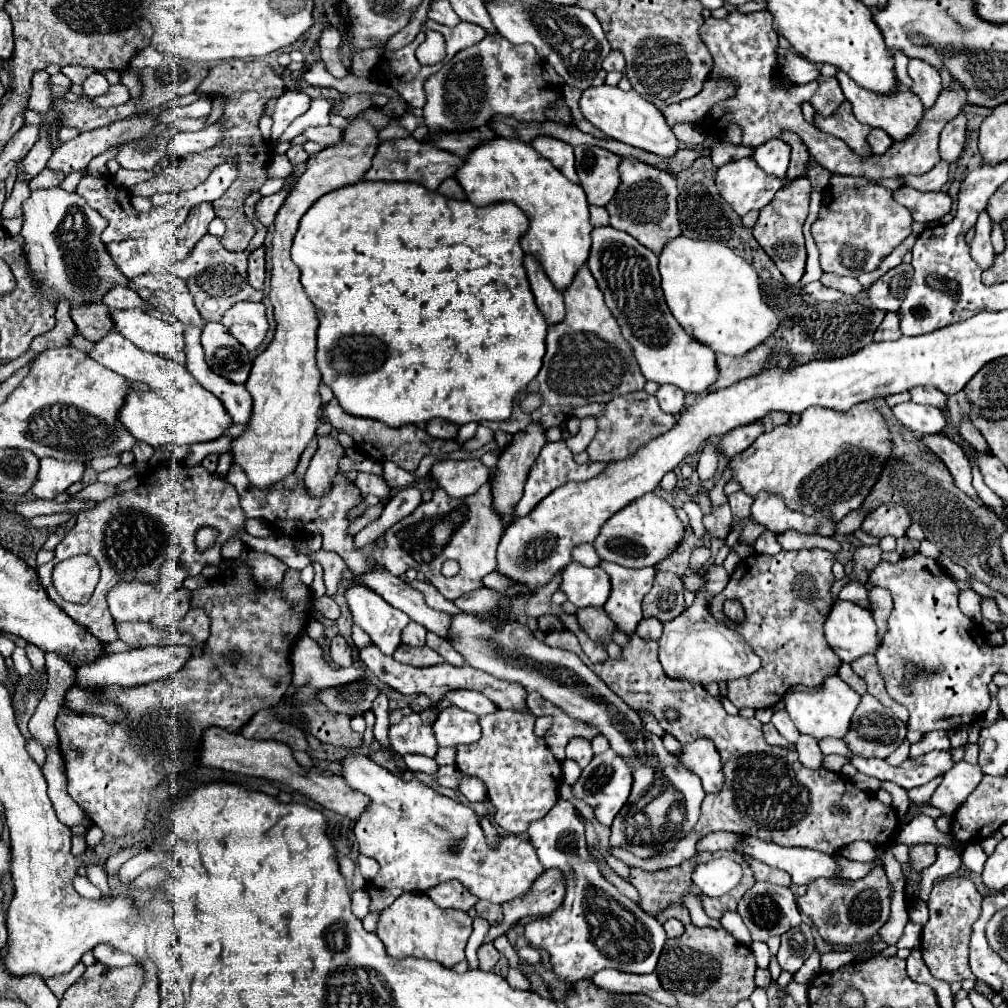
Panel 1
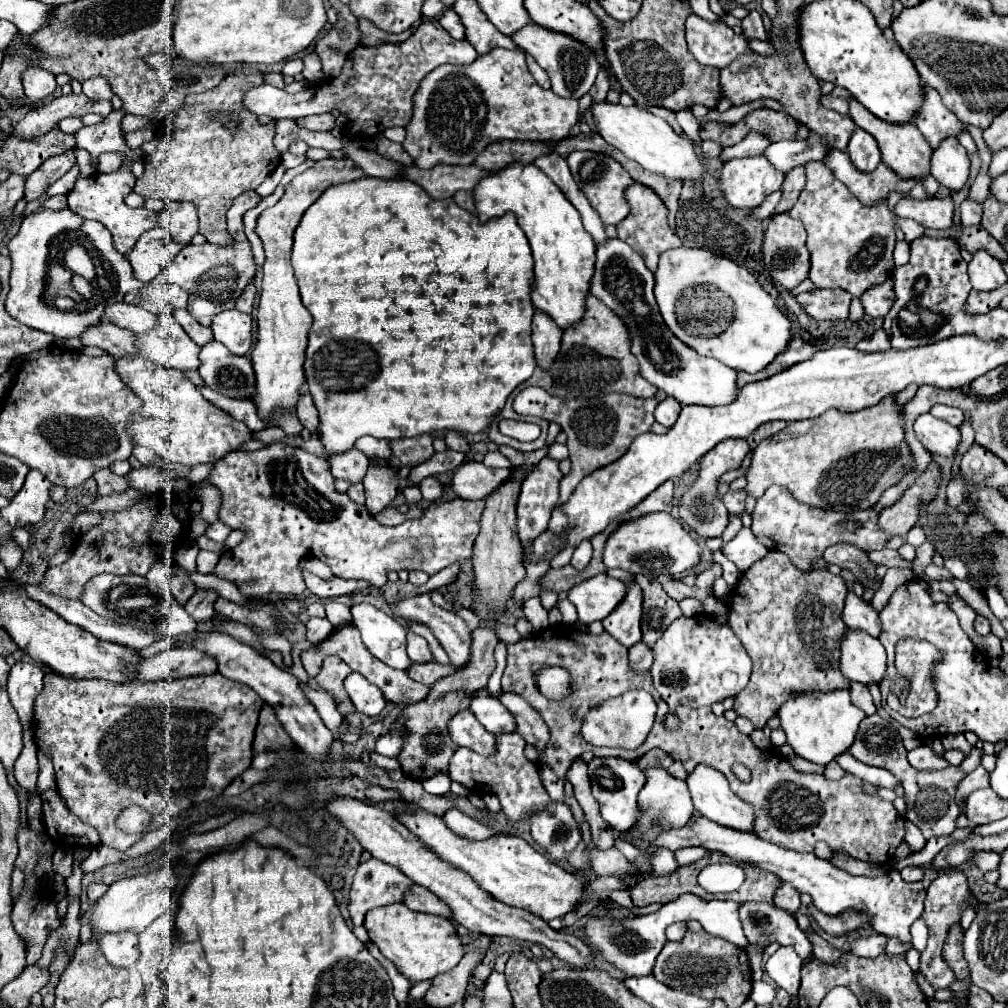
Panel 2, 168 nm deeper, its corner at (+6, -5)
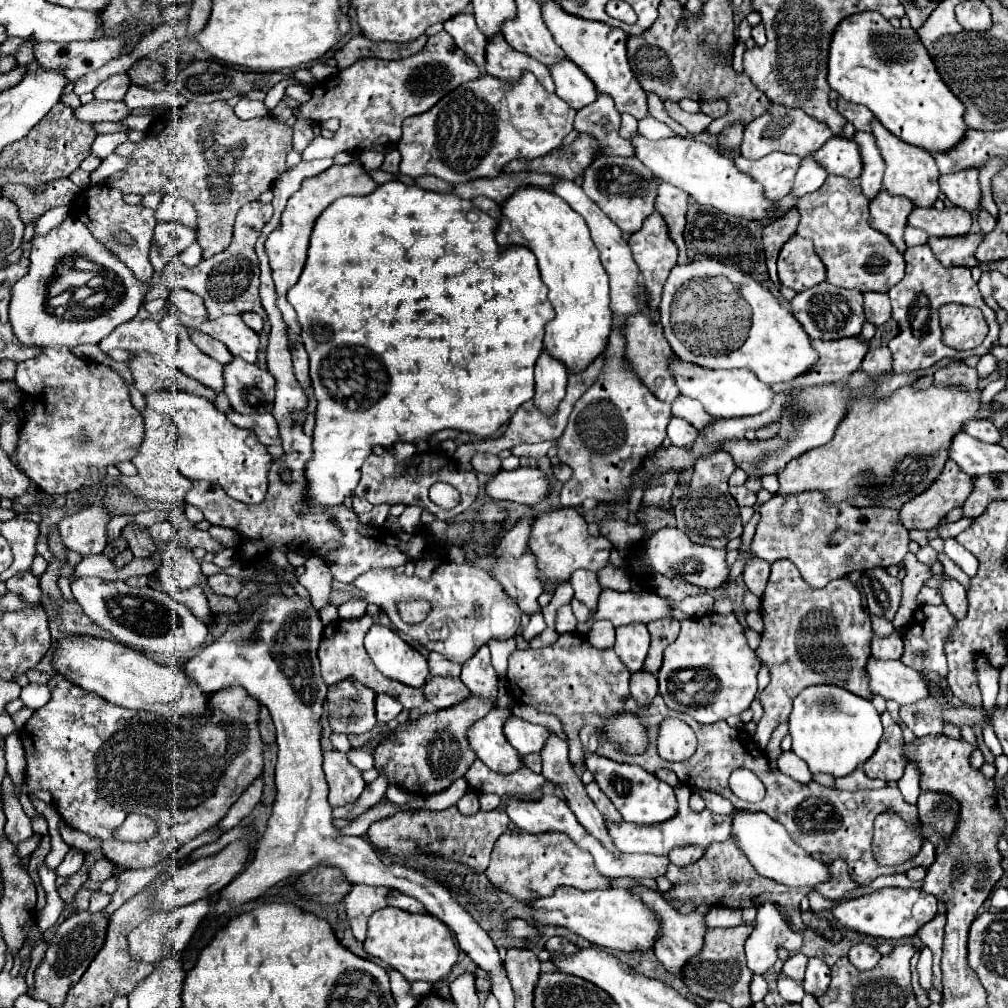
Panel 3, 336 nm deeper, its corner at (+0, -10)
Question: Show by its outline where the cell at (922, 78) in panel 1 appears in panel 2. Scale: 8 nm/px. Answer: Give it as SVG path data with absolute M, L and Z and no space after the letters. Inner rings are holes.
M925 86L925 102L915 118L915 126L921 130L933 150L939 148L945 138L957 138L961 132L969 130L967 124L957 120L957 116L943 106L939 92L929 86Z

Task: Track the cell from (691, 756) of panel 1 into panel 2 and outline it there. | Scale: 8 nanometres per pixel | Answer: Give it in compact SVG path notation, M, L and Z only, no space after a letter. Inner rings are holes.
M699 764L699 766L695 768L695 772L689 774L687 784L689 784L689 792L691 792L691 796L693 796L695 810L697 810L699 814L703 814L705 818L709 818L709 820L713 820L713 822L717 822L717 824L721 824L721 826L755 834L755 810L753 810L753 806L731 792L729 782L725 780L725 776L723 776L721 772Z

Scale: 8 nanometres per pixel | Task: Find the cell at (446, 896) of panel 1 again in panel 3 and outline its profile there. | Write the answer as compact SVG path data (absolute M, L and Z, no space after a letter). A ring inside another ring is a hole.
M397 891L391 893L389 905L391 905L391 907L399 907L399 909L409 911L409 913L427 913L425 907L423 907L423 903L421 903L419 899L409 897L409 895L405 895L405 893L397 893Z

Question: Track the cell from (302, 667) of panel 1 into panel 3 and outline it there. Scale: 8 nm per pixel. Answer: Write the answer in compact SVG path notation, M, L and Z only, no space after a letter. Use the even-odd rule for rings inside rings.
M379 693L375 697L375 711L377 711L377 721L379 723L389 723L393 721L399 713L401 713L401 705L399 701L395 701L395 697L391 695L385 695L385 693Z

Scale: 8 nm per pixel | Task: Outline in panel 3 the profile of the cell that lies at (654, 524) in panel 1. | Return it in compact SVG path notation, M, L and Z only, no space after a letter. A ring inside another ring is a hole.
M661 527L657 533L653 533L645 539L641 555L633 559L633 567L635 569L647 567L647 569L651 569L655 573L661 573L665 577L671 577L671 579L683 579L687 583L693 583L693 585L699 585L699 587L705 587L705 589L717 589L729 577L729 569L727 569L727 563L725 563L725 553L727 553L725 549L695 545L677 527Z

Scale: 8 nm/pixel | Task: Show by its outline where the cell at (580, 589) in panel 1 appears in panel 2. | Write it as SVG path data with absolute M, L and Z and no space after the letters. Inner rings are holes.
M597 574L569 590L569 600L575 604L579 624L589 626L595 620L603 620L625 598L627 586L607 574Z

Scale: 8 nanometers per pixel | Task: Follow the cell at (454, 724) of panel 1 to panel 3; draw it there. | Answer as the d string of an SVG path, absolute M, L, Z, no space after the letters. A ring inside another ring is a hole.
M491 709L485 717L475 721L467 731L467 739L477 757L497 773L513 773L521 765L521 755L511 749L511 743L503 737L503 717L507 711Z

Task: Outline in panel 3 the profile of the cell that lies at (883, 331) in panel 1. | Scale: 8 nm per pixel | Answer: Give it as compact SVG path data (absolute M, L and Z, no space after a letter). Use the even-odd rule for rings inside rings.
M881 345L881 347L875 347L875 349L867 351L867 355L861 363L861 369L865 373L889 373L891 363L893 363L893 357L891 357L889 347Z

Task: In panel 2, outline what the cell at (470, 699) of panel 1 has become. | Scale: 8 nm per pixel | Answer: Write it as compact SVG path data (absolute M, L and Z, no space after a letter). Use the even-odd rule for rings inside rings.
M477 696L477 698L473 698L471 712L493 734L515 732L517 724L513 720L513 714L497 698L491 698L491 696Z

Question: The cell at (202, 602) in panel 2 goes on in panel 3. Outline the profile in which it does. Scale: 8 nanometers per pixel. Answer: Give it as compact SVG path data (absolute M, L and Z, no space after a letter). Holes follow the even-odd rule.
M225 573L211 575L211 577L209 577L209 589L211 589L215 595L231 595L231 597L237 597L239 591L241 591L241 579L229 577L229 575L225 575Z

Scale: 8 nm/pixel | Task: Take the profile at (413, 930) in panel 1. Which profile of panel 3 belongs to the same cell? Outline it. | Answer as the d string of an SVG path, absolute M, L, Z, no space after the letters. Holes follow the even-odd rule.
M385 907L371 915L365 951L395 967L407 981L427 983L435 983L447 977L459 957L459 947L455 945L453 931L443 921L435 921L435 917L429 913L417 915L395 907Z

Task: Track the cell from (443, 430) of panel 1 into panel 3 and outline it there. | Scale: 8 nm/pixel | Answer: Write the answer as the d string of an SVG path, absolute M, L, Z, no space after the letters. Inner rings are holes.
M475 453L471 457L471 465L473 465L475 471L487 473L487 475L495 475L501 469L499 457L497 455L491 455L491 453Z

